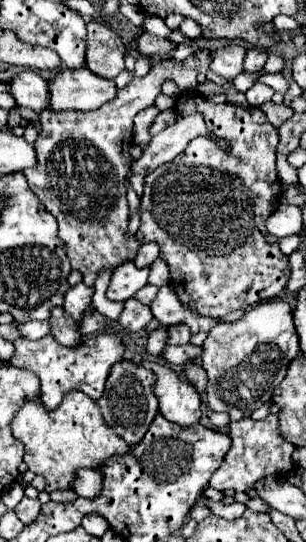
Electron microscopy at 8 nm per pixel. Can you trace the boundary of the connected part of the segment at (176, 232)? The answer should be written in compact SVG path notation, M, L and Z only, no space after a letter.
M196 89L182 91L176 105L178 115L200 113L206 127L214 135L228 139L232 147L230 151L220 151L220 147L208 137L196 137L182 155L146 175L144 193L140 197L140 229L136 231L136 237L142 243L158 243L160 259L170 269L170 283L176 285L172 289L182 305L198 315L216 319L230 311L244 311L248 305L276 297L290 275L288 257L278 249L278 245L268 245L264 239L266 219L280 195L280 179L276 173L278 131L268 123L266 113L258 107L240 107L234 103L216 105L196 93Z

